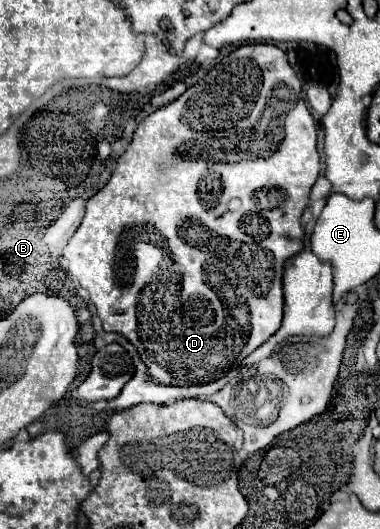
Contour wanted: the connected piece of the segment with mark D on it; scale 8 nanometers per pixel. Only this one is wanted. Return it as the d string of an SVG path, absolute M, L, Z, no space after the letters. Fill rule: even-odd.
M272 43L240 45L218 65L214 65L208 75L190 87L182 97L150 113L136 127L132 143L120 155L110 181L88 199L86 215L64 249L72 279L90 293L104 331L118 331L138 347L140 357L148 365L148 375L154 381L166 385L202 385L216 381L232 367L240 365L240 361L260 347L272 333L276 333L282 323L284 263L304 249L304 229L300 225L300 217L310 201L308 195L318 173L320 155L316 151L314 119L306 109L306 101L302 99L302 83L290 67L286 53Z

